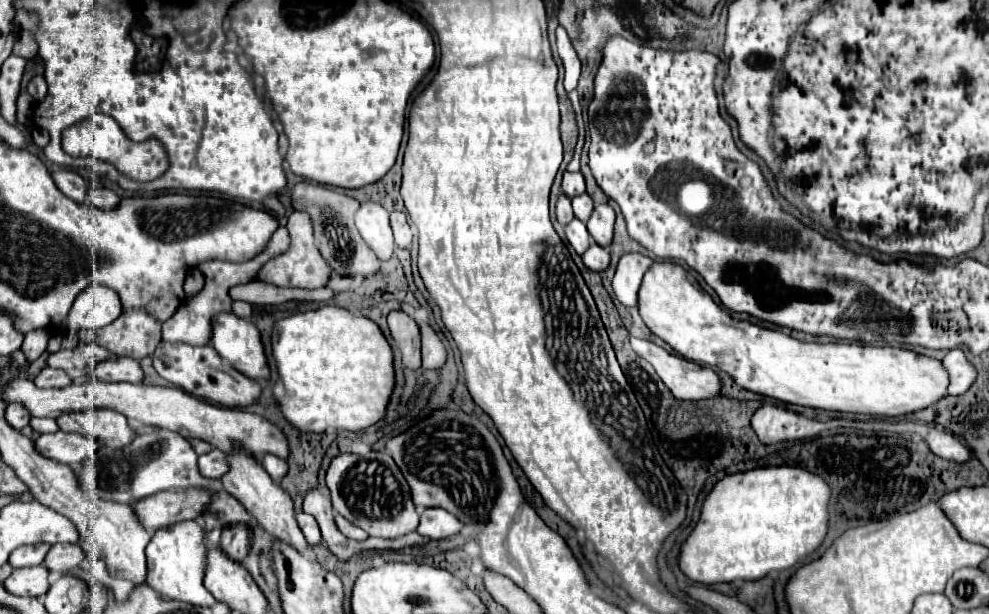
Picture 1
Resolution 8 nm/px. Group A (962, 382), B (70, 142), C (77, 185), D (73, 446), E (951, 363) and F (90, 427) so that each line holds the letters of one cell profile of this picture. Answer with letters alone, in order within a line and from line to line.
A E
B
C
D
F

